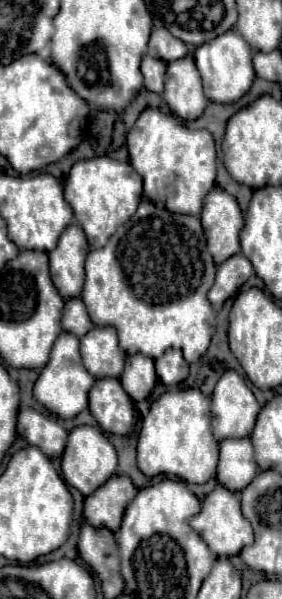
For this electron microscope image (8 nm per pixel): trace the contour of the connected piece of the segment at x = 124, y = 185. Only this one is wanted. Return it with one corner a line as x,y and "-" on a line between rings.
106,155
78,161
64,183
64,199
72,207
76,223
86,231
90,249
98,249
104,247
110,235
114,235
114,231
134,215
142,199
142,179
130,163

